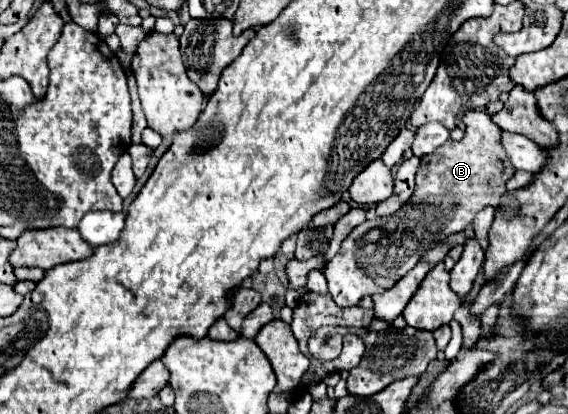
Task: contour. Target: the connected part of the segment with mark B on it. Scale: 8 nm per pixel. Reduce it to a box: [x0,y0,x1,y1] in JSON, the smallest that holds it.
[325,111,515,307]

